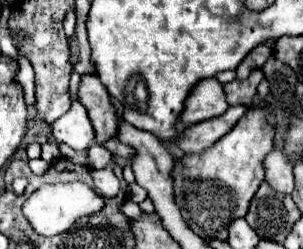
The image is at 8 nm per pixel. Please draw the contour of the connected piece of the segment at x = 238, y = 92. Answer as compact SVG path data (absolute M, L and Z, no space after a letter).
M255 69L245 81L231 81L231 83L225 83L223 89L225 89L225 99L229 105L245 105L245 107L251 107L253 105L253 97L257 95L257 85L259 81L263 79L263 71L261 69Z

